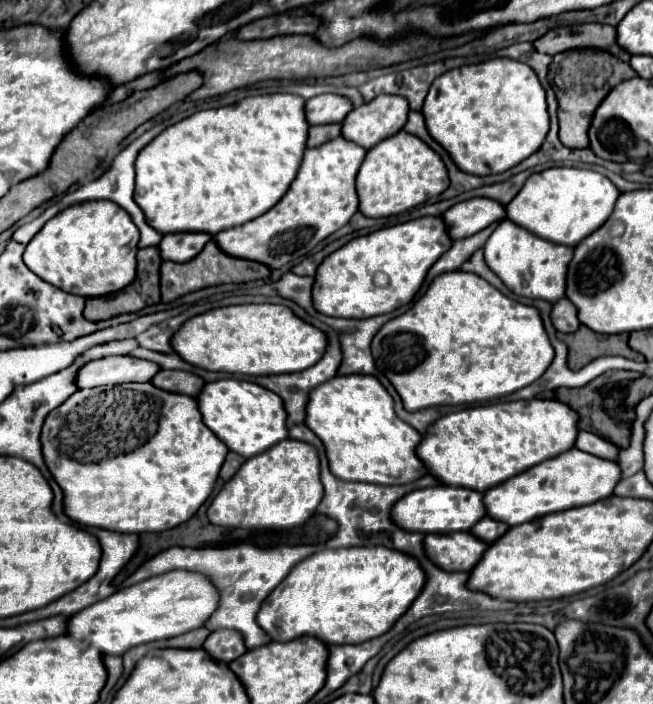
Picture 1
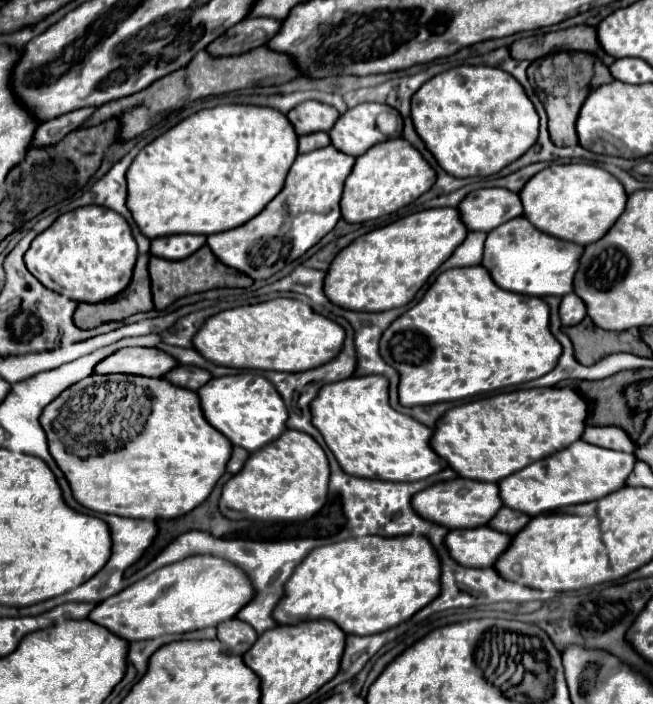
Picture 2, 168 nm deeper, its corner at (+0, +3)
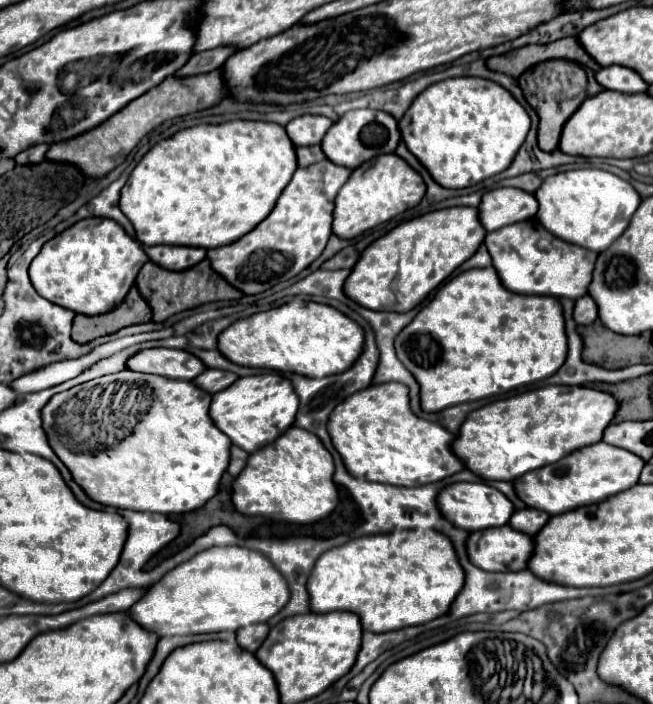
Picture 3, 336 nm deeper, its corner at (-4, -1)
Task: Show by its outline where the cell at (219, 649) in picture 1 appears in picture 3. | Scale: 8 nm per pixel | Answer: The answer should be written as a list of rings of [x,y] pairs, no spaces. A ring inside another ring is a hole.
[[[252,624],[252,626],[244,626],[240,628],[236,634],[238,634],[238,644],[248,650],[248,652],[256,652],[260,648],[260,644],[264,642],[264,638],[268,636],[270,632],[270,626],[268,624]]]

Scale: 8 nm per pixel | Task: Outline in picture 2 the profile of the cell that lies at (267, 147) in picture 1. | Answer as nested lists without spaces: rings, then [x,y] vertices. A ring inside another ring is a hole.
[[[224,104],[224,106],[210,108],[210,110],[200,110],[192,116],[188,116],[186,120],[178,122],[176,126],[172,126],[168,132],[164,132],[156,140],[152,140],[134,158],[132,170],[128,170],[128,174],[126,174],[126,180],[128,180],[128,208],[132,212],[134,222],[142,230],[142,234],[148,236],[150,240],[158,238],[158,236],[172,236],[172,234],[204,234],[204,236],[218,234],[218,232],[236,228],[240,224],[246,224],[250,218],[254,218],[256,214],[260,214],[264,210],[264,206],[282,190],[286,174],[288,174],[296,154],[298,154],[298,134],[294,130],[292,122],[288,122],[288,116],[282,114],[276,108],[254,106],[254,104]]]

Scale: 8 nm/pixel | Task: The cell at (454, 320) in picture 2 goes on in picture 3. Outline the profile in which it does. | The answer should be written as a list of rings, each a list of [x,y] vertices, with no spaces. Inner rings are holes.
[[[492,266],[466,270],[444,284],[432,302],[398,334],[396,354],[420,384],[420,402],[426,412],[440,412],[456,404],[492,398],[518,386],[546,380],[566,362],[568,338],[562,306],[554,296],[524,296],[506,290]]]

